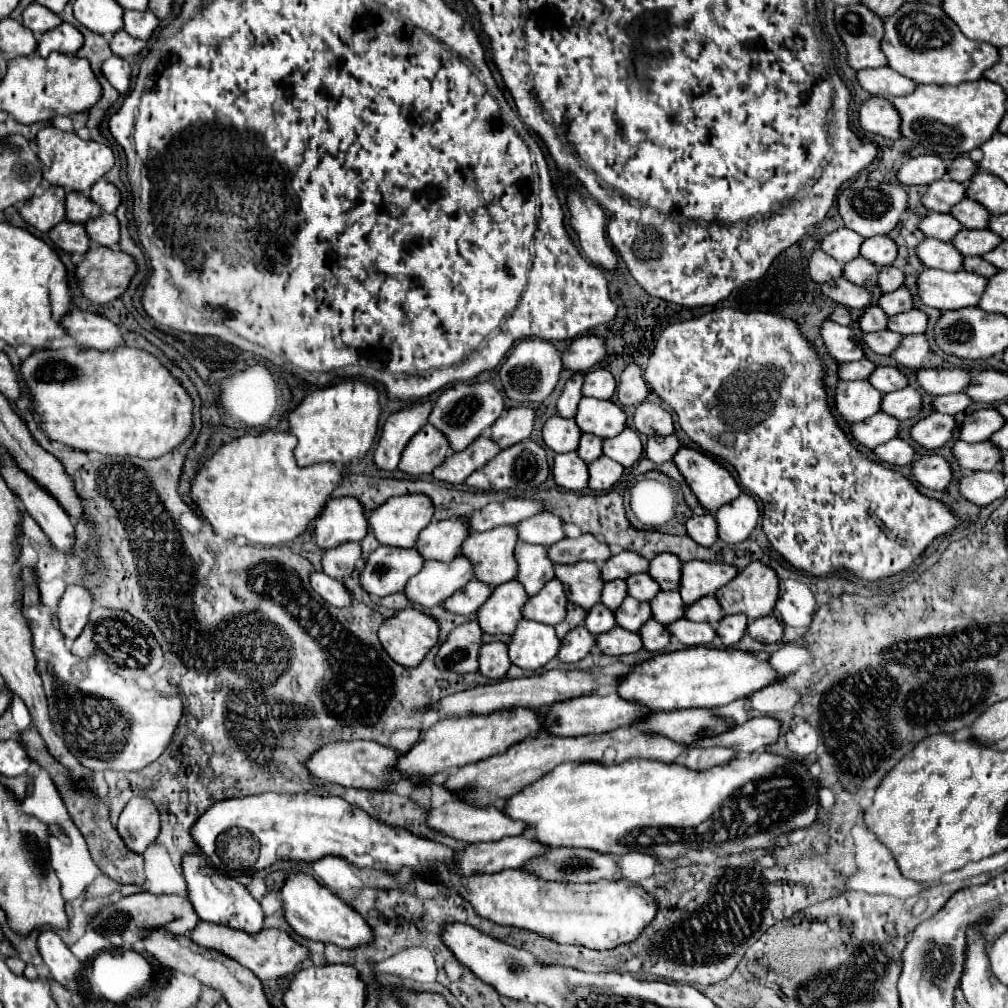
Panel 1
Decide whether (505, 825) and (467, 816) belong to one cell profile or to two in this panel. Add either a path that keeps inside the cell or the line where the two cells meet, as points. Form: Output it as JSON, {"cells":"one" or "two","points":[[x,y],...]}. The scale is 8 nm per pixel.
{"cells":"one","points":[[486,819]]}

